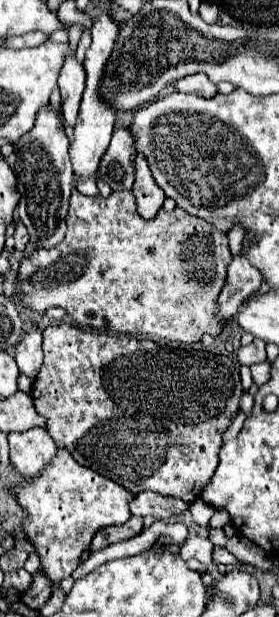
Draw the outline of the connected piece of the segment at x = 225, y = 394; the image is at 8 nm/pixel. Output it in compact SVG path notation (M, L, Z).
M57 321L43 331L43 353L45 361L37 373L37 379L33 383L33 403L39 415L47 419L47 433L53 437L57 445L65 445L67 451L85 467L93 469L99 475L105 475L125 487L131 493L141 493L141 491L155 491L159 495L167 497L177 497L187 503L195 503L201 497L203 487L211 481L211 475L215 475L215 467L219 465L219 447L223 441L219 437L227 431L231 421L235 419L239 411L239 401L243 395L241 387L241 377L239 377L239 365L229 357L221 353L209 353L205 349L173 349L173 347L163 347L157 345L155 341L149 339L129 339L129 337L111 337L105 333L93 333L93 331L83 331L81 327L73 323L63 323Z

